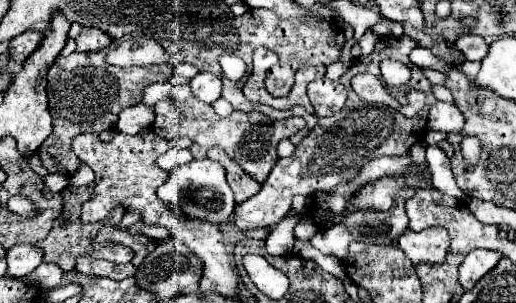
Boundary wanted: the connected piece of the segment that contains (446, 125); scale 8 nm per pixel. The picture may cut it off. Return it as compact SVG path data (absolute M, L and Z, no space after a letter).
M435 102L429 108L429 126L431 130L443 130L447 134L451 132L459 132L465 124L463 114L459 112L459 108L455 104L449 102Z

